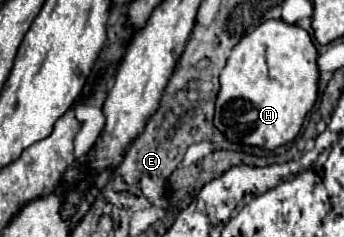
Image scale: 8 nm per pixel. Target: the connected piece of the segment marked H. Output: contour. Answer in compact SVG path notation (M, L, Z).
M267 20L247 34L221 72L215 128L235 144L277 148L291 142L319 98L317 48L307 30L283 20Z

